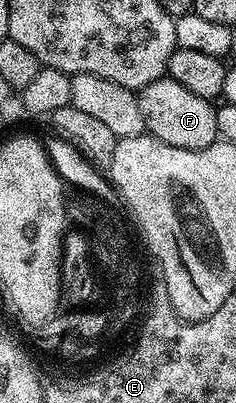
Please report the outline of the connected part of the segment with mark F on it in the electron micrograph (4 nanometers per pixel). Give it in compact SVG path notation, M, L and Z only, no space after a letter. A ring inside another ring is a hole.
M165 75L157 82L149 82L149 86L138 89L137 95L144 129L161 142L169 142L169 146L177 146L181 150L201 150L219 139L216 105L193 94L193 90L185 90L185 86L170 76Z

